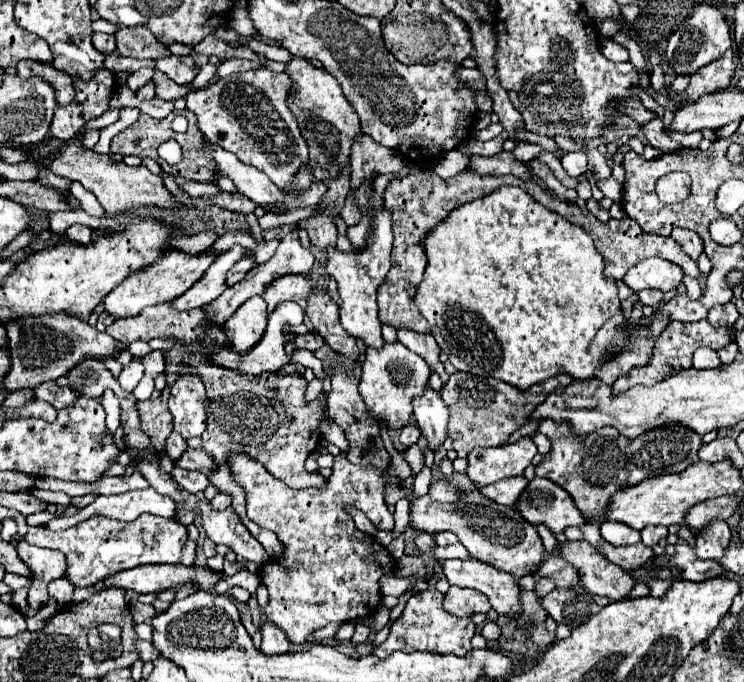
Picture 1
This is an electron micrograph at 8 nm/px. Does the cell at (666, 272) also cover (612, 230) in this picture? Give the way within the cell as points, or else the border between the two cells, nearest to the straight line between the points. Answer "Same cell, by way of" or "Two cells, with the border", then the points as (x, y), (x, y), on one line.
Two cells, with the border (622, 280), (626, 272), (633, 265), (651, 257), (660, 257), (668, 262), (676, 263), (676, 266), (682, 267), (686, 274)

